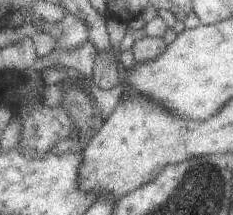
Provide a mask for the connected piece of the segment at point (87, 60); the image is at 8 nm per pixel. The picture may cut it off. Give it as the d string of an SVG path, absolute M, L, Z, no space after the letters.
M87 41L83 46L72 49L55 49L53 52L53 67L68 67L76 68L80 71L82 78L91 80L94 75L94 68L98 58L100 57L100 50L91 42Z

